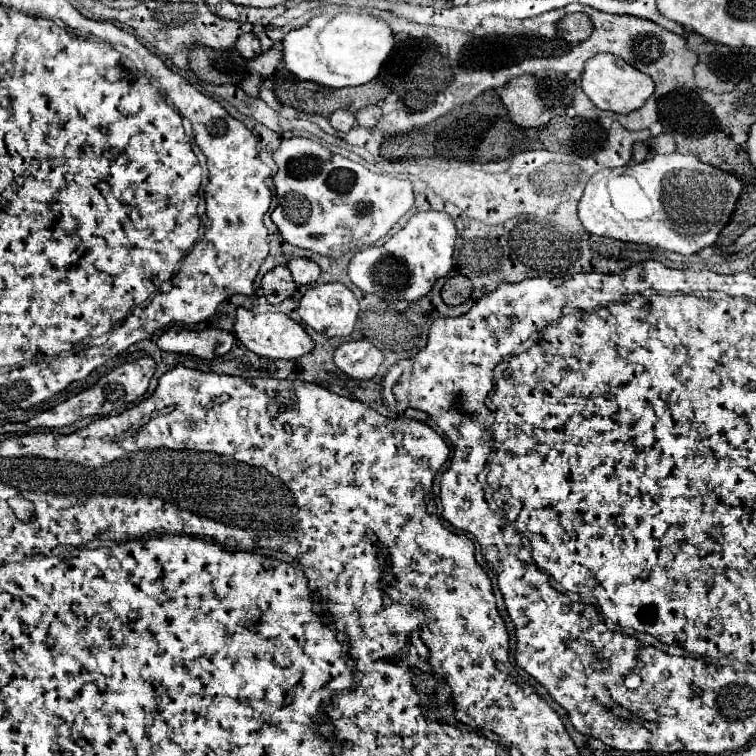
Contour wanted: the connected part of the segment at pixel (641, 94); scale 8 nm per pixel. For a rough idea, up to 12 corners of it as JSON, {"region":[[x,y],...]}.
{"region":[[624,59],[586,63],[582,89],[598,109],[626,115],[654,81]]}

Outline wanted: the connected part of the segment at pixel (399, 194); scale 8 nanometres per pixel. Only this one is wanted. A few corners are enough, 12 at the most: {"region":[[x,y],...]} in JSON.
{"region":[[304,137],[274,151],[272,221],[318,255],[374,245],[408,179]]}

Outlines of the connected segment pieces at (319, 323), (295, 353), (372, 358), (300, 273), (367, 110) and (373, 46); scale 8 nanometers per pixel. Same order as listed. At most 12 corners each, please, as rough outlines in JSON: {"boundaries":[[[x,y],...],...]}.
{"boundaries":[[[342,283],[310,287],[298,315],[324,337],[346,337],[358,301]],[[238,307],[234,333],[250,351],[296,359],[314,349],[284,313]],[[370,341],[342,343],[336,367],[352,379],[372,379],[382,351]],[[292,259],[296,285],[314,285],[320,267],[310,259]],[[368,105],[356,113],[362,127],[374,127],[382,111],[378,105]],[[320,13],[282,39],[294,77],[372,81],[392,53],[382,19]]]}

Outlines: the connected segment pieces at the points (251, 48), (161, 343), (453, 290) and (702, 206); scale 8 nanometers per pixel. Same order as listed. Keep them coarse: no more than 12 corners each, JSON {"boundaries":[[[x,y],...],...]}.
{"boundaries":[[[254,33],[238,37],[236,49],[246,59],[260,55]],[[166,329],[156,341],[162,351],[222,357],[236,337],[222,329]],[[464,275],[448,279],[442,287],[446,305],[460,305],[472,295]],[[674,151],[594,173],[598,237],[694,255],[742,183]]]}

